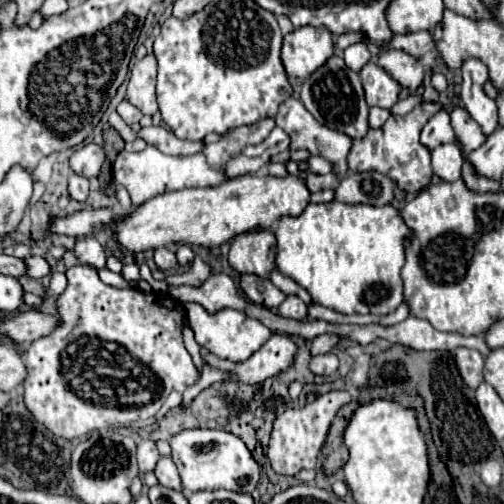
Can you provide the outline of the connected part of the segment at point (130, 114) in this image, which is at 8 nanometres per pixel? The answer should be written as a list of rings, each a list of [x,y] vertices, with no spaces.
[[[127,99],[119,103],[117,113],[121,115],[121,119],[123,119],[127,125],[133,125],[133,123],[137,123],[137,121],[143,117],[143,113],[141,113],[141,111],[139,111],[135,105],[131,105]]]

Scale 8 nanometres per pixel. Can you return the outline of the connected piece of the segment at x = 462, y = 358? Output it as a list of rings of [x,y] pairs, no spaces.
[[[463,347],[455,351],[455,365],[469,389],[477,389],[483,381],[483,361],[483,355],[475,349]]]

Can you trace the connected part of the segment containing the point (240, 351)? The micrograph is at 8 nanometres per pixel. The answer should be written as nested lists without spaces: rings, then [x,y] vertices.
[[[185,303],[185,315],[187,315],[187,323],[193,327],[195,331],[195,339],[201,347],[207,347],[213,355],[221,357],[221,359],[229,359],[229,361],[245,361],[249,359],[271,335],[273,331],[269,327],[265,327],[259,319],[253,319],[249,315],[245,315],[243,311],[235,311],[235,309],[223,309],[215,315],[209,315],[201,305],[197,303]]]

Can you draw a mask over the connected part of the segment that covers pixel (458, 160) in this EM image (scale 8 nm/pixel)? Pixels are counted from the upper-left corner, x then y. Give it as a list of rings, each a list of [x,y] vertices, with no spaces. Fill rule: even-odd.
[[[455,143],[439,145],[437,149],[431,151],[433,173],[439,175],[443,181],[453,183],[453,181],[461,179],[461,165],[463,165],[461,149]]]

